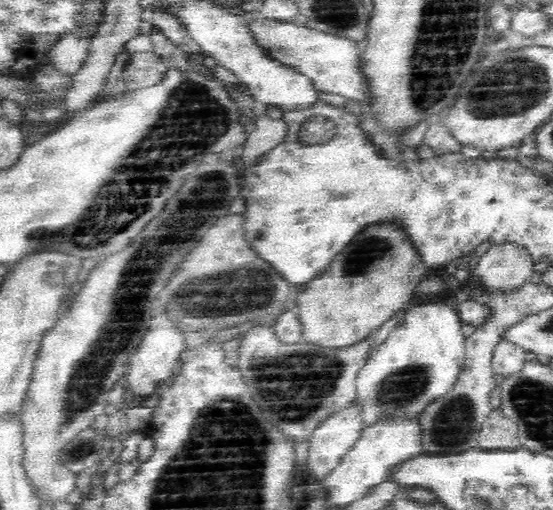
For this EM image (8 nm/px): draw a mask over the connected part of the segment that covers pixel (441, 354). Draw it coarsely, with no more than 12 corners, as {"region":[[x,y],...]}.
{"region":[[417,298],[357,375],[364,427],[454,385],[464,323]]}

